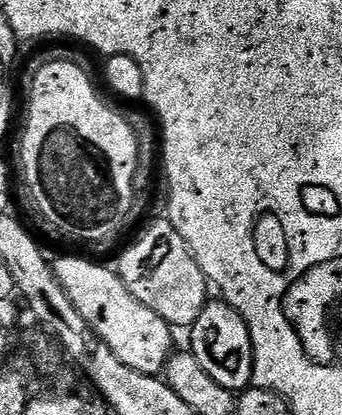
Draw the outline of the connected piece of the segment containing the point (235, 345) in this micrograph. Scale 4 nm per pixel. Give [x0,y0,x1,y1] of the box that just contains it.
[189,299,254,393]

